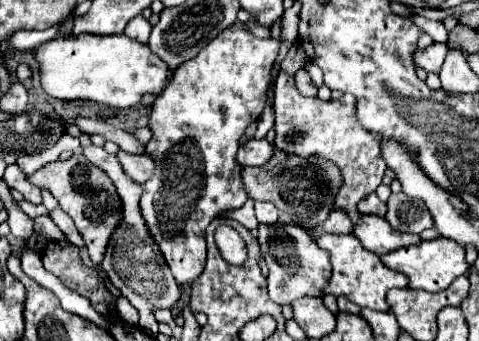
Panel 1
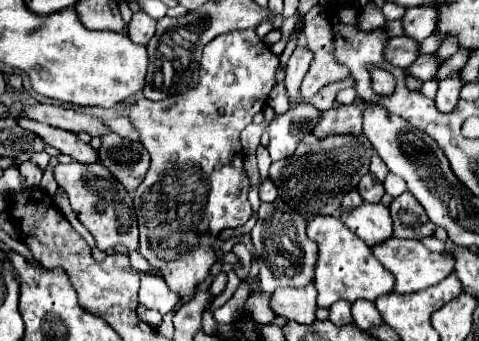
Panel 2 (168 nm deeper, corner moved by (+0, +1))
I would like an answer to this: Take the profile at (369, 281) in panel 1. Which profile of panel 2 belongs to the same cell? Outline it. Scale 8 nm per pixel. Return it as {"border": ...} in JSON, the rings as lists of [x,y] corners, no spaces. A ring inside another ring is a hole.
{"border":[[[317,215],[317,219],[307,223],[307,237],[319,247],[313,279],[319,291],[317,307],[329,307],[339,299],[349,303],[357,299],[375,301],[379,295],[393,291],[393,275],[389,275],[389,271],[377,259],[373,259],[371,247],[365,245],[365,241],[361,241],[353,231],[349,231],[349,227],[345,227],[337,217]]]}

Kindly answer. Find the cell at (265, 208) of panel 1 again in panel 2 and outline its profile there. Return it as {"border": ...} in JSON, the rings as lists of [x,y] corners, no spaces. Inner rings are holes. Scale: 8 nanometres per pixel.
{"border":[[[265,179],[265,181],[261,183],[261,187],[259,187],[259,197],[261,197],[261,201],[273,201],[273,199],[277,197],[277,187],[275,187],[275,183],[273,183],[271,179]]]}

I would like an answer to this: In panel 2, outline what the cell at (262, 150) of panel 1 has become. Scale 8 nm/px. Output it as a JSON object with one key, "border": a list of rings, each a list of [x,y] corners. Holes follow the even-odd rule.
{"border":[[[301,103],[297,107],[287,109],[283,115],[275,117],[269,125],[269,155],[273,161],[289,157],[297,145],[313,131],[317,121],[321,119],[321,111],[311,103]]]}

